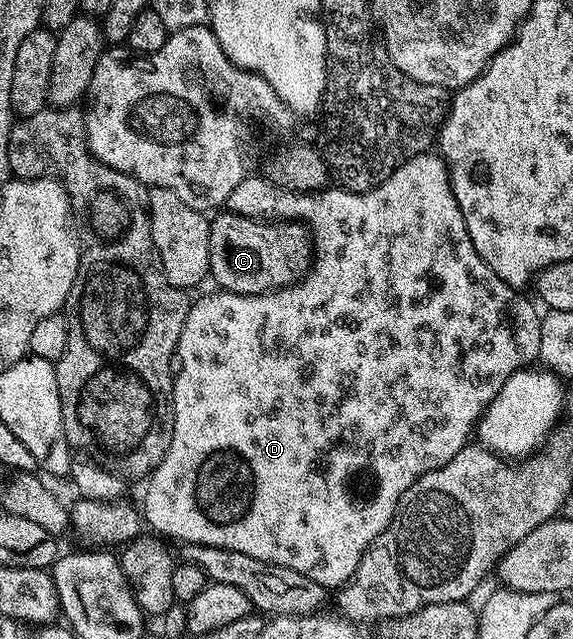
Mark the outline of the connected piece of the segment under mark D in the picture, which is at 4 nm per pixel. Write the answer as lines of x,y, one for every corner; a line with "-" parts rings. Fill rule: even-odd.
424,153
413,157
405,165
398,167
381,185
360,192
348,191
338,185
321,191
286,191
275,186
265,177
248,176
241,181
241,185
237,185
237,189
233,189
233,193
229,193
225,207
228,212
244,215
247,219
294,221
304,224
307,230
310,231
313,240
311,270
298,283
291,287
280,287
278,291
267,291
263,295
242,295
241,293
215,289
212,290
212,295
207,295
204,299
199,300
196,298
192,302
191,311
185,317
185,329
181,329
181,337
177,348
178,370
174,372
171,388
171,410
175,416
173,441
169,441
169,449
165,453
161,465
156,467
146,480
146,483
148,482
147,492
143,495
141,515
146,526
156,536
162,537
164,540
179,539
180,544
200,543
206,547
237,549
237,553
249,553
249,557
257,557
257,561
269,561
273,565
285,565
285,569
297,569
297,573
305,573
305,577
317,581
317,585
322,587
338,589
353,578
361,557
367,552
372,541
389,525
389,521
393,517
403,494
425,473
429,473
433,469
441,469
441,465
449,465
449,461
453,461
453,457
457,457
460,449
468,446
470,439
467,438
470,435
472,438
479,418
483,416
487,406
493,401
493,397
497,397
497,393
501,393
501,385
505,385
505,381
509,381
509,377
513,377
513,373
530,368
538,360
539,346
541,345
541,315
540,312
535,312
534,305
523,296
523,293
509,286
505,281
501,281
501,277
497,277
497,273
493,273
493,269
489,269
489,265
485,265
485,261
479,256
477,249
473,249
469,229
465,229
465,217
461,217
461,209
453,197
451,177
447,174
447,164
443,162
438,154

